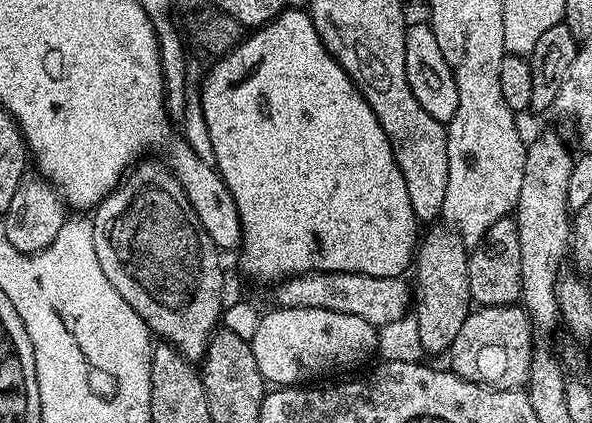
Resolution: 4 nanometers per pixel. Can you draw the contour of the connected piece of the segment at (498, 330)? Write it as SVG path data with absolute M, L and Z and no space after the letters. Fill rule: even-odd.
M520 304L486 305L470 312L447 352L448 368L456 377L486 389L524 390L535 352L535 326Z

